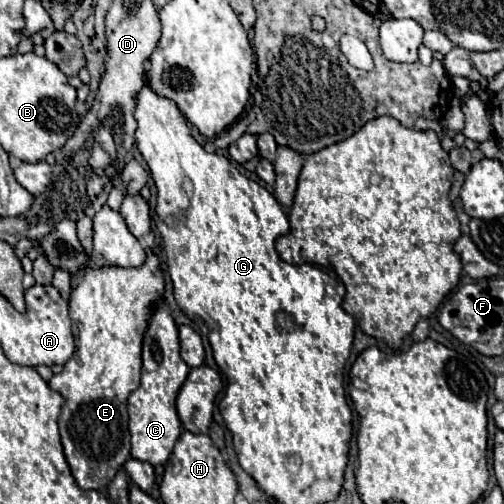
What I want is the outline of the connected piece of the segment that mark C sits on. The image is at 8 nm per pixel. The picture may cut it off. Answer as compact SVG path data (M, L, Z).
M160 305L152 313L152 321L144 335L142 345L142 383L128 397L128 415L130 415L130 439L132 439L132 457L146 461L150 465L164 465L174 449L176 439L182 433L182 421L176 411L176 395L186 381L190 367L180 357L178 327L172 315Z

